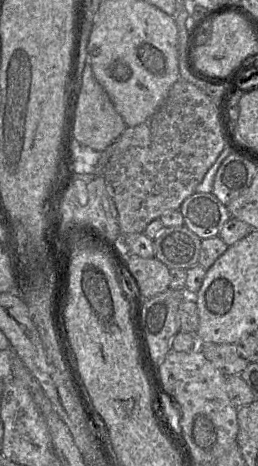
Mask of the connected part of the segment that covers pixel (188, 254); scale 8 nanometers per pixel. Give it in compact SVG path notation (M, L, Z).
M185 225L163 227L153 240L154 257L169 269L189 269L199 264L201 241Z

